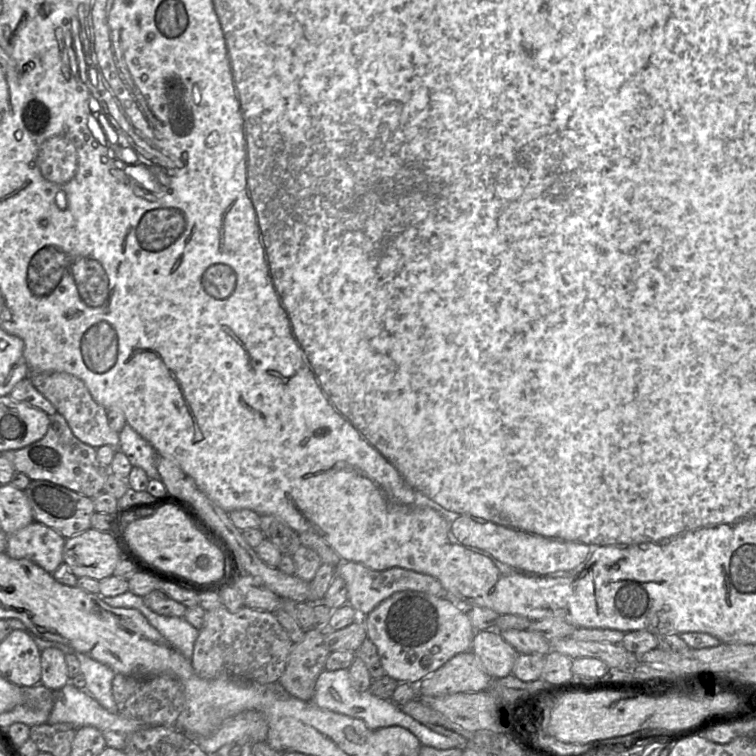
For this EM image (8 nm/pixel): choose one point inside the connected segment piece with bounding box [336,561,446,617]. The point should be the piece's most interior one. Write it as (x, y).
(367, 587)

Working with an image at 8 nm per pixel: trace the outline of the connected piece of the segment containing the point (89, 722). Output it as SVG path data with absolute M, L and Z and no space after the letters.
M65 684L61 689L53 690L54 705L49 715L47 723L52 725L56 723L70 723L74 728L81 728L85 726L93 726L101 731L103 734L106 746L124 750L128 737L137 730L154 726L153 724L145 724L142 721L126 718L119 713L113 713L101 706L98 701L92 697L86 690L80 690L72 684Z

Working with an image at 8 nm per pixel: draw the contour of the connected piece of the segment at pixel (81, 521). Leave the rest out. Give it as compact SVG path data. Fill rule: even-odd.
M31 480L24 492L34 520L54 529L64 538L78 535L91 528L91 517L95 512L92 498L46 480Z

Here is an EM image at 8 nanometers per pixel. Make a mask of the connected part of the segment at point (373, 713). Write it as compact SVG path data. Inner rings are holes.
M348 669L322 671L317 677L315 691L313 697L309 701L319 708L327 709L351 718L360 719L371 730L389 726L401 726L413 733L423 746L429 746L440 750L457 747L457 742L422 725L411 716L404 713L400 709L400 706L391 700L378 698L369 690L364 692L357 691L353 687Z

